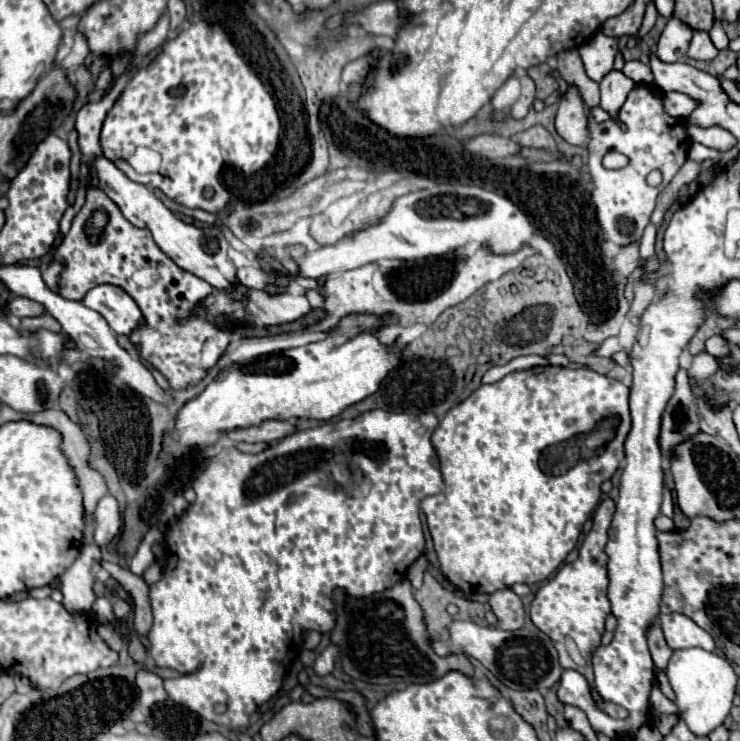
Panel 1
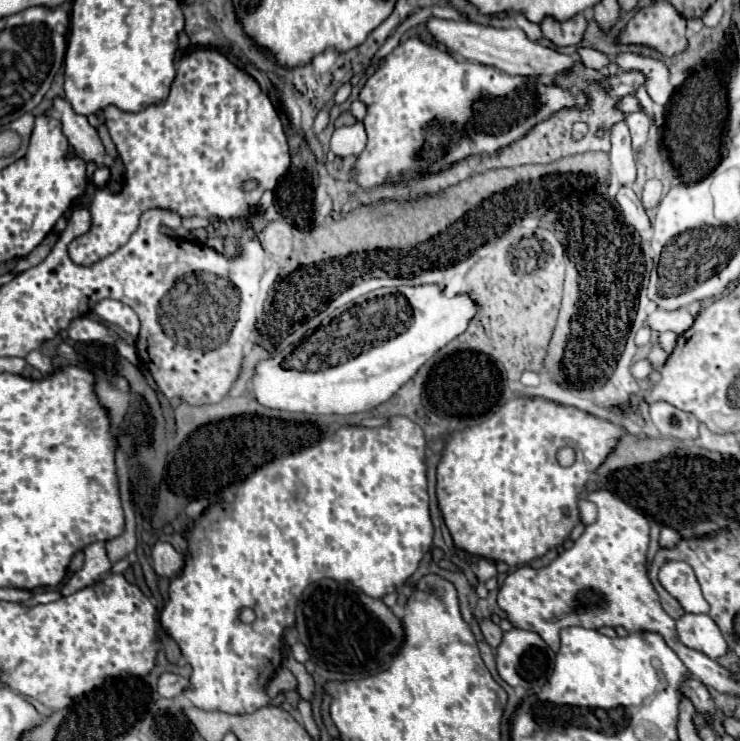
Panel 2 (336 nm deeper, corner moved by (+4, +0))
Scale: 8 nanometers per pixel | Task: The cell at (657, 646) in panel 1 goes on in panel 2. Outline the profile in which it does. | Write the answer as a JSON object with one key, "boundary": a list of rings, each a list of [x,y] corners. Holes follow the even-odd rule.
{"boundary":[[[695,677],[687,679],[687,681],[683,683],[683,693],[685,693],[685,697],[689,697],[689,699],[693,701],[693,705],[695,705],[697,711],[707,713],[709,717],[715,715],[715,703],[713,703],[713,697],[709,695],[707,687],[705,687],[701,681],[697,681]]]}

